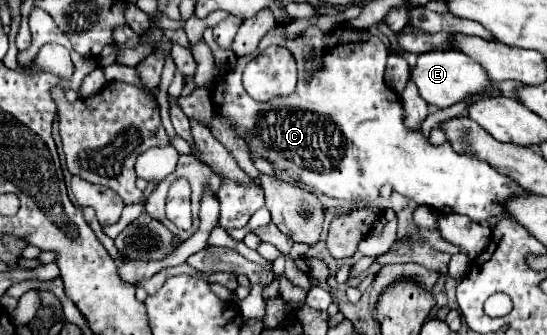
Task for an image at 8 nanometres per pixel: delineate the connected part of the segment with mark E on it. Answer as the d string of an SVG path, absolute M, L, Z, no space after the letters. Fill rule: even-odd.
M434 50L434 52L426 52L418 56L418 64L412 70L410 76L418 90L420 96L438 108L448 108L452 104L458 104L462 100L466 100L468 96L484 96L494 92L494 82L488 78L488 74L484 72L484 68L470 56L458 52L458 50Z

